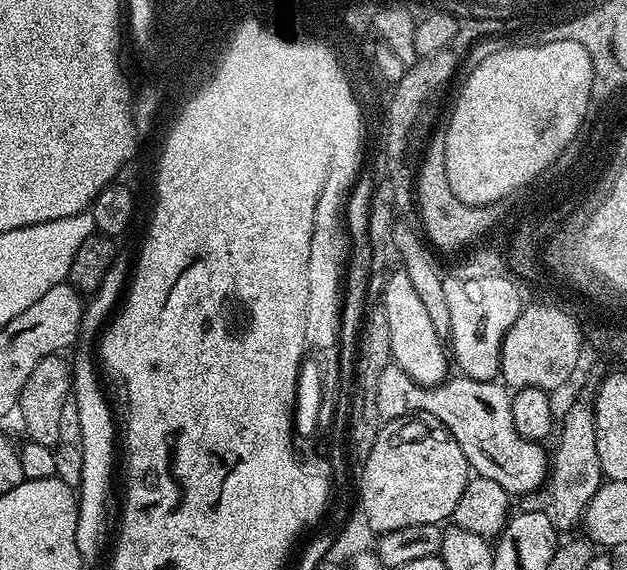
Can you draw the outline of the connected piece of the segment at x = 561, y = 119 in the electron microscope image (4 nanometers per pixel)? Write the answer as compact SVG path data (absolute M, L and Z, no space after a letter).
M560 38L554 42L543 46L508 46L505 50L500 50L495 54L486 54L483 61L471 74L462 81L463 89L459 92L459 97L455 100L455 109L451 108L449 115L454 119L451 125L451 135L448 136L447 145L447 167L453 183L453 194L461 198L461 202L466 204L478 204L483 200L492 200L496 196L503 195L507 189L511 189L517 184L528 180L528 177L535 176L535 172L543 168L543 165L553 163L569 146L570 140L577 134L576 124L583 115L584 104L587 102L587 91L590 88L590 82L595 77L594 64L591 61L590 51L581 46L572 38Z

